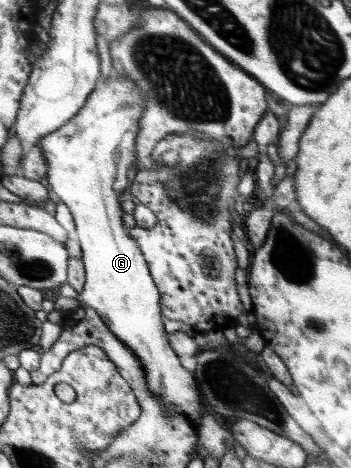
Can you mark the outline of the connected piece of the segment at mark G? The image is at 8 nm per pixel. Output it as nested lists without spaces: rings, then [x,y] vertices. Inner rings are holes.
[[[112,74],[105,82],[97,83],[95,90],[88,96],[87,102],[78,114],[64,127],[46,135],[37,146],[48,162],[47,180],[59,200],[69,207],[79,237],[85,282],[84,290],[76,299],[81,305],[86,304],[96,310],[108,328],[140,357],[147,371],[147,383],[151,391],[163,401],[164,408],[171,410],[171,413],[176,408],[194,425],[200,418],[201,406],[197,394],[199,388],[195,388],[193,376],[179,364],[175,356],[176,352],[173,352],[168,333],[164,329],[165,316],[160,304],[160,289],[153,280],[151,268],[142,249],[136,240],[133,240],[133,236],[123,230],[125,224],[121,220],[123,212],[119,201],[125,188],[132,186],[137,174],[135,144],[142,131],[141,119],[144,114],[143,104],[145,104],[139,90],[133,86],[137,86],[136,81],[129,76],[118,76],[118,74]]]

